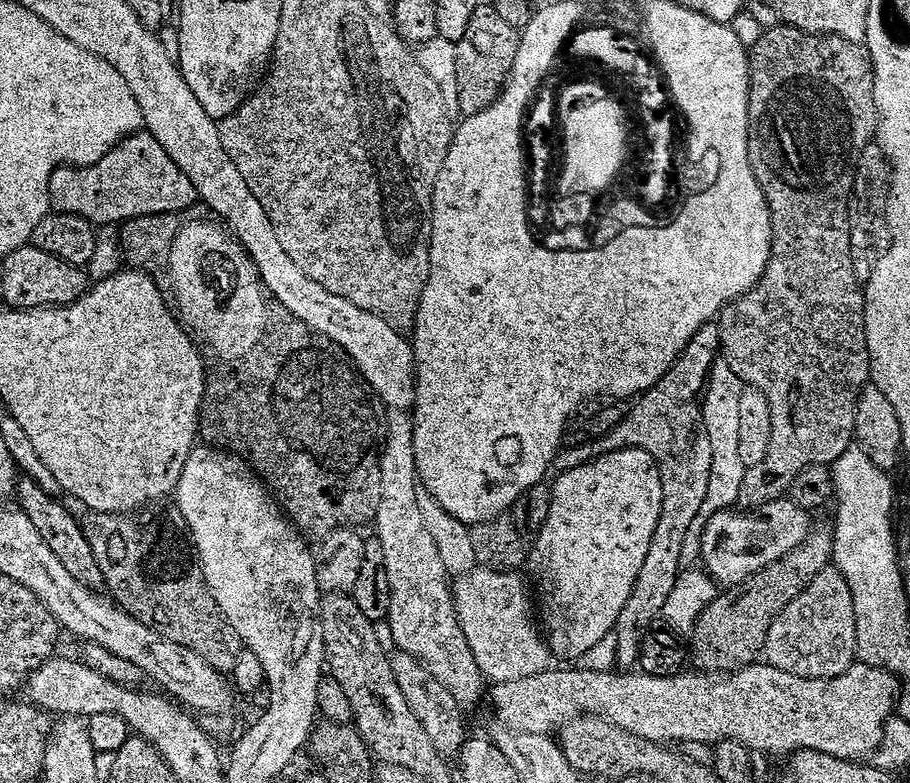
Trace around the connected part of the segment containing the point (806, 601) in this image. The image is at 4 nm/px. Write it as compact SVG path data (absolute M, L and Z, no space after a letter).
M829 566L788 604L769 630L764 651L767 663L786 673L808 679L841 676L855 663L856 610L852 592L839 567Z

